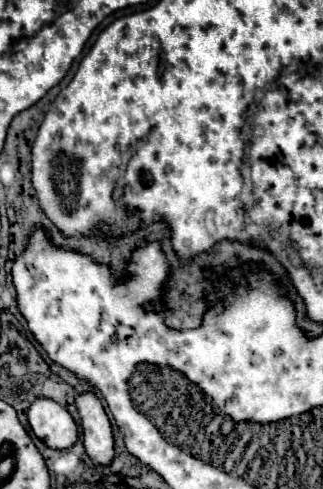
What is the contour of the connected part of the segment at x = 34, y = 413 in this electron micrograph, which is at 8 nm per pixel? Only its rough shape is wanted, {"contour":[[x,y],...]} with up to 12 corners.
{"contour":[[54,400],[28,410],[36,438],[68,450],[78,440],[74,418]]}

